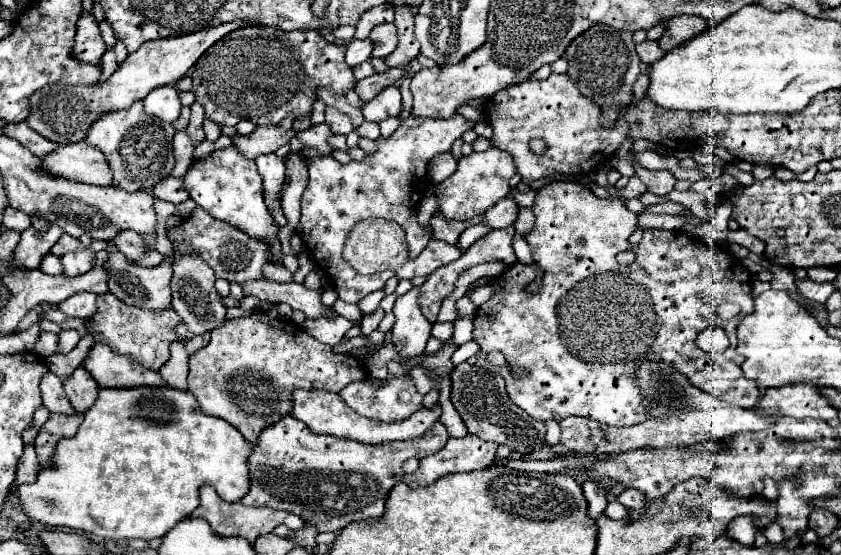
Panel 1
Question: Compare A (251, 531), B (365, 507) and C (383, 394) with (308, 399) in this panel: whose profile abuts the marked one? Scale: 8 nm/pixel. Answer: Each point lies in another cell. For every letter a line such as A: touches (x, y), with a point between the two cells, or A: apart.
A: apart
B: touches (357, 440)
C: touches (373, 418)

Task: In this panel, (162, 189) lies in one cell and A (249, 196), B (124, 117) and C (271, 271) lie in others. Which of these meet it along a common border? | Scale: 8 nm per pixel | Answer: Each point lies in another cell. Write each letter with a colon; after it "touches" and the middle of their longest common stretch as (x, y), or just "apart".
A: touches (184, 188)
B: touches (159, 180)
C: apart

